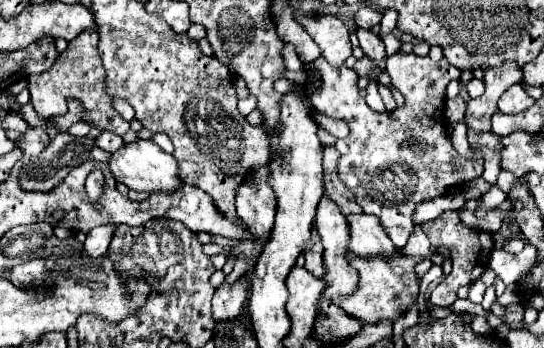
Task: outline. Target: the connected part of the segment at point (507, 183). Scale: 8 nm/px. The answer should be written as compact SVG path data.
M501 169L497 179L497 186L507 195L513 186L515 176L511 172Z

